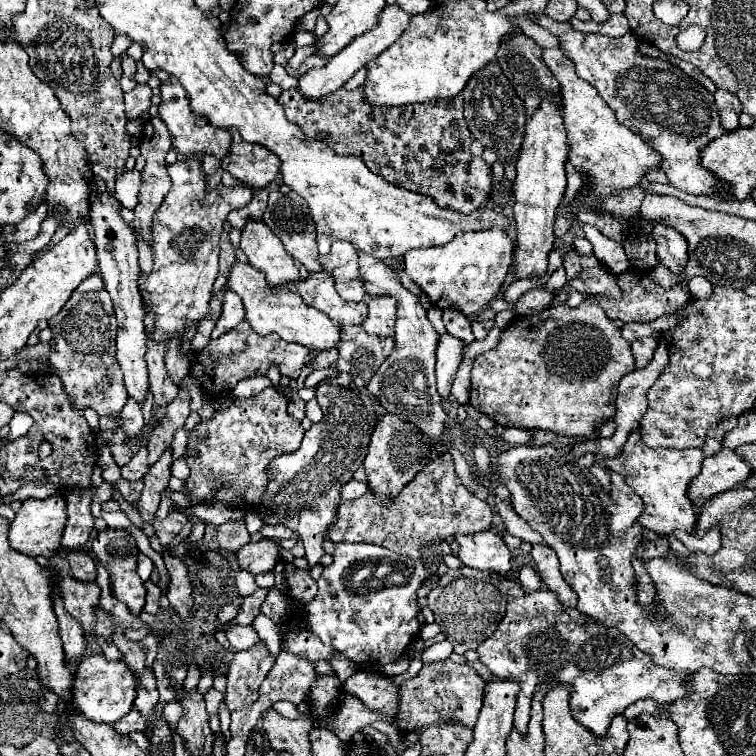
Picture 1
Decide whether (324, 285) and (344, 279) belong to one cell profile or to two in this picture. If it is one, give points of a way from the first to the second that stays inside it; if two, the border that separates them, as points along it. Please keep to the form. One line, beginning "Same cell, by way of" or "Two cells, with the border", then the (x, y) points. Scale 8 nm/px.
Two cells, with the border (324, 270), (329, 275), (332, 275), (332, 278), (335, 280), (335, 289), (345, 301), (366, 302)

